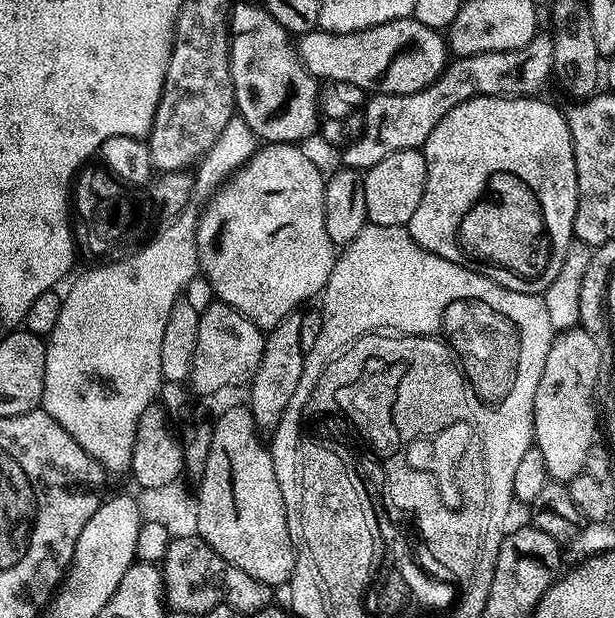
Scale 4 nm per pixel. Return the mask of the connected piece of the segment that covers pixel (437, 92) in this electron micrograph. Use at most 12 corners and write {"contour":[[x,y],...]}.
{"contour":[[553,39],[454,57],[427,88],[373,94],[344,165],[424,147],[467,98],[537,96]]}

